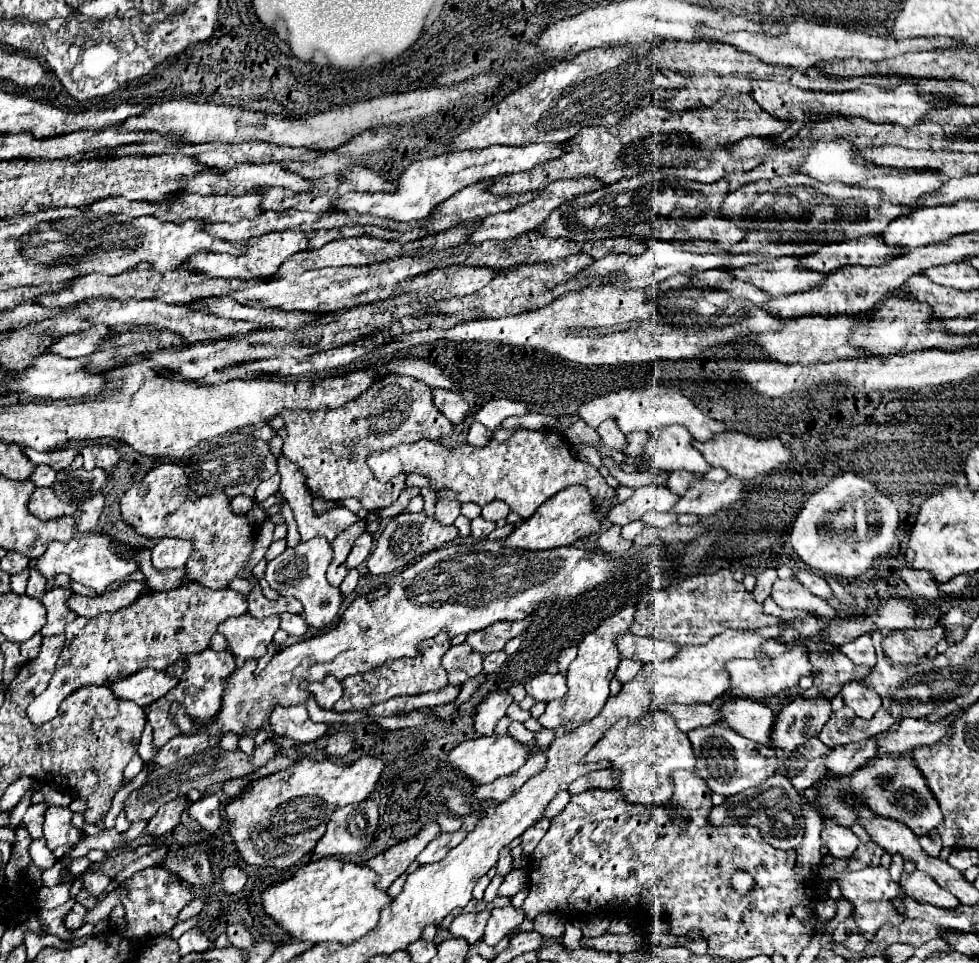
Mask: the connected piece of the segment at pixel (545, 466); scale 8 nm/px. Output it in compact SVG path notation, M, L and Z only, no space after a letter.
M518 431L508 441L490 441L484 447L472 447L462 443L458 447L446 447L440 441L422 439L416 443L400 443L390 449L372 451L368 455L368 467L374 477L382 483L404 473L422 473L428 477L428 487L434 493L448 489L456 493L458 503L476 503L480 507L492 501L504 501L510 511L518 513L522 519L530 519L536 509L570 485L588 487L596 503L616 497L616 489L610 489L600 471L580 459L574 459L568 451L570 445L556 431Z

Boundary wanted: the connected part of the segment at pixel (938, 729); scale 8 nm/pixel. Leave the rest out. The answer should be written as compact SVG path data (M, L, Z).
M952 713L940 721L924 721L924 719L902 719L898 729L888 733L888 735L876 735L876 745L878 745L878 753L894 753L894 755L900 755L900 753L908 753L912 751L914 747L918 745L932 745L934 741L938 741L946 727L948 727L948 719L954 721L956 715L960 713Z

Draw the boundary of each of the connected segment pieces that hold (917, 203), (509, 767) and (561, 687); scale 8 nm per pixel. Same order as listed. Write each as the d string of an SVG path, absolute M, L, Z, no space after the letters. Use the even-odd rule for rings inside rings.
M904 175L904 177L872 177L860 183L864 189L876 189L880 197L892 205L904 205L908 209L922 207L922 199L926 195L936 193L942 185L946 185L946 177L942 175Z
M490 735L490 737L470 739L470 741L464 741L458 747L454 747L446 759L446 765L456 769L462 777L470 779L470 783L478 787L478 785L492 783L502 775L514 773L516 769L520 769L524 765L526 757L528 757L528 747L514 741L510 735L504 735L504 737Z
M540 673L526 683L526 691L528 691L528 695L534 697L534 701L548 703L548 701L554 701L554 699L560 699L568 691L566 677L562 673L556 673L556 675Z

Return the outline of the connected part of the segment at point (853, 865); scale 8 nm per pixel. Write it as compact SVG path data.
M868 841L862 847L860 859L852 859L848 861L850 869L860 869L860 867L868 867L868 865L880 865L880 857L884 853L884 849L880 849L880 845L876 845L874 841Z

